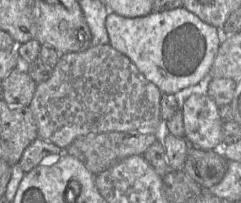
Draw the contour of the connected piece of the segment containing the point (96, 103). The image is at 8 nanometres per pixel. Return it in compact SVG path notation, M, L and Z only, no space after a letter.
M104 44L60 55L51 77L37 84L30 108L37 122L38 136L65 150L75 139L88 134L129 130L161 133L164 123L161 118L161 96L160 89L147 80L127 56L110 44Z

